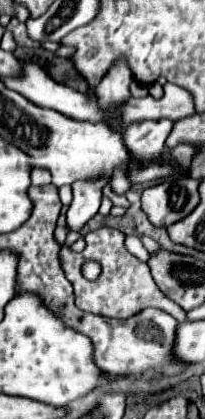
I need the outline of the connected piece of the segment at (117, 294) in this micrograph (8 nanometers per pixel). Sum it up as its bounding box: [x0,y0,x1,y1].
[59,227,185,321]

